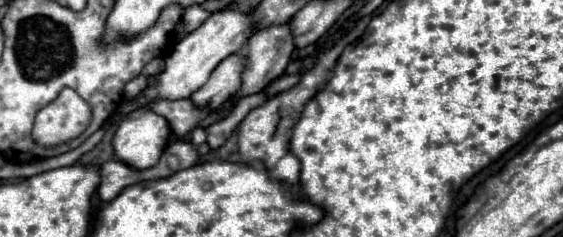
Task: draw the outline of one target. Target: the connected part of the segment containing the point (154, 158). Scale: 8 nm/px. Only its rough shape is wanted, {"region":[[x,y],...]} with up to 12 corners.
{"region":[[132,111],[112,139],[120,161],[144,171],[158,163],[168,121]]}

